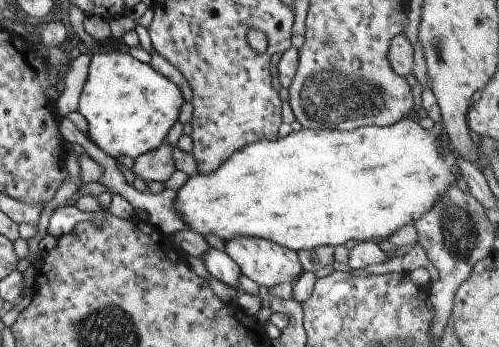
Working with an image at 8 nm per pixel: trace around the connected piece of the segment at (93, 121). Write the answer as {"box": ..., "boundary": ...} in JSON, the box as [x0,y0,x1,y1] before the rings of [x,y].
{"box":[77,49,182,159],"boundary":[[[117,49],[91,57],[77,112],[86,119],[88,137],[95,146],[114,159],[119,155],[134,159],[166,141],[166,134],[177,121],[182,100],[180,89],[172,81],[156,73],[148,63]]]}

